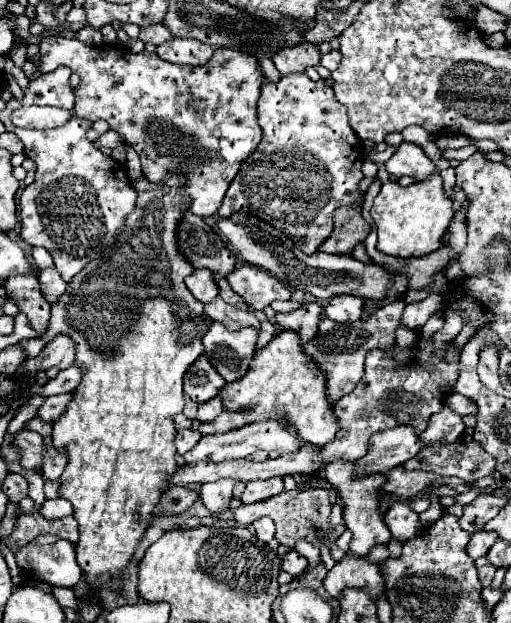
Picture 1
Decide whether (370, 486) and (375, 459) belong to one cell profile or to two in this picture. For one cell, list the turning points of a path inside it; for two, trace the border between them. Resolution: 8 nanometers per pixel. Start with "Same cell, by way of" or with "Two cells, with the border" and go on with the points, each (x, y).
Two cells, with the border (356, 463), (356, 467), (353, 469), (354, 476), (366, 477), (376, 474), (384, 475)

